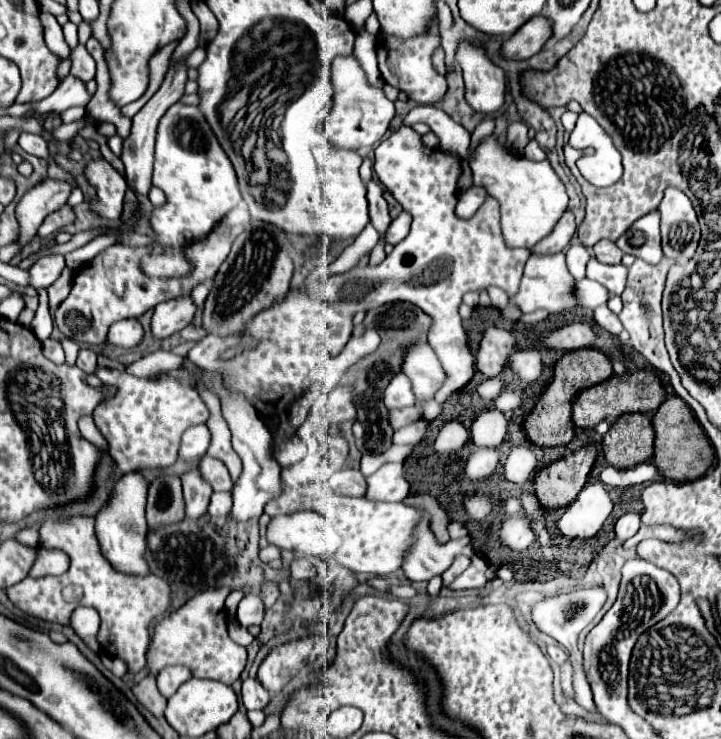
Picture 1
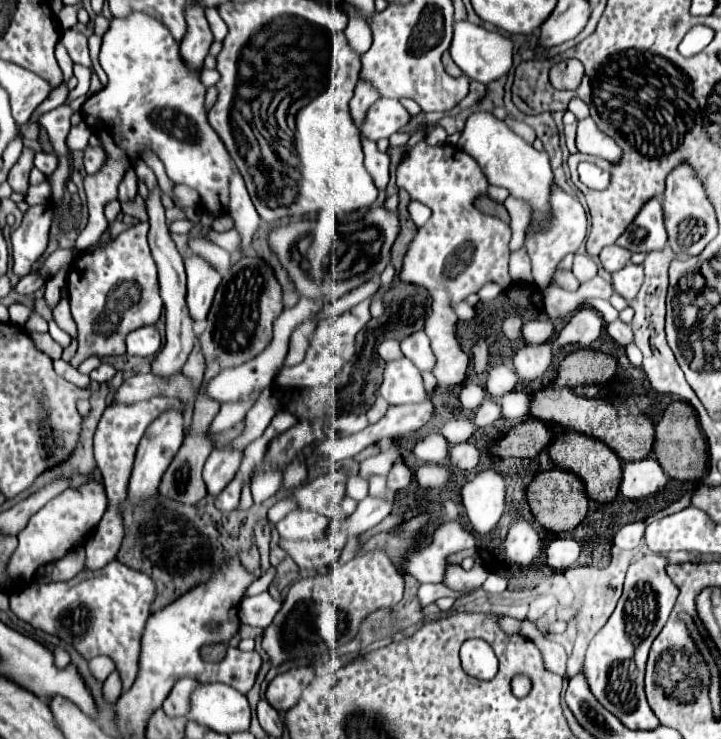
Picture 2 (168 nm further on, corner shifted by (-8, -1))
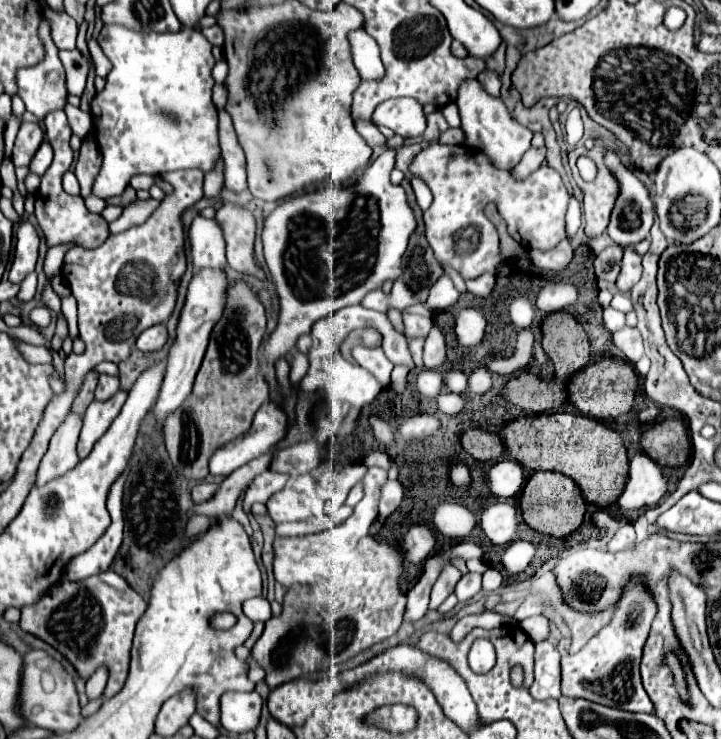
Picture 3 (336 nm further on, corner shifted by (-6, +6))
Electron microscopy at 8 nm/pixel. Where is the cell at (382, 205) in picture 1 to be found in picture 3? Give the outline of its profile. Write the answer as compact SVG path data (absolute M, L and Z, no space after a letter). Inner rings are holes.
M354 119L354 127L370 147L382 147L386 143L386 137L378 131L378 127L374 123L362 121L362 119Z

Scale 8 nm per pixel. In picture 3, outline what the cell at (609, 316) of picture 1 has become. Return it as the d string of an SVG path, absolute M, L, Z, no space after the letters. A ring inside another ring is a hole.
M624 327L620 331L614 331L612 333L612 339L614 339L614 345L628 357L628 361L638 361L642 355L644 355L644 349L642 349L642 339L640 339L640 333L638 329L634 327Z

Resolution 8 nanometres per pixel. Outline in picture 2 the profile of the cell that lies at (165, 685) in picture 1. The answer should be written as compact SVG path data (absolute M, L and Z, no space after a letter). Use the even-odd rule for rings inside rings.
M182 678L176 682L172 692L168 694L162 710L166 716L176 718L176 716L186 716L190 710L190 694L200 686L198 680L192 678Z

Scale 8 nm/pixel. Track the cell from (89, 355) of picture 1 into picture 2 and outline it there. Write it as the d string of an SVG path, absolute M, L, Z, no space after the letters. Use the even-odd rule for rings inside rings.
M102 364L100 368L96 368L92 372L92 380L96 380L96 382L110 382L114 378L114 374L116 374L116 370L110 364Z

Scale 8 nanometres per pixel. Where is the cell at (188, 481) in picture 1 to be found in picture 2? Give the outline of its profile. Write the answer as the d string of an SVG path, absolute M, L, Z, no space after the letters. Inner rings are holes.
M228 446L212 450L204 466L204 482L208 486L208 494L218 496L220 490L234 480L238 466L242 464L244 450L234 450Z

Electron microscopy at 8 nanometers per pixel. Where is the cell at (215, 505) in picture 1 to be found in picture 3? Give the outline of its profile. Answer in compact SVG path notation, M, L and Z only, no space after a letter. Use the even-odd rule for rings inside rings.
M200 483L192 489L192 499L194 503L204 503L208 499L212 499L218 491L218 485L216 483Z

